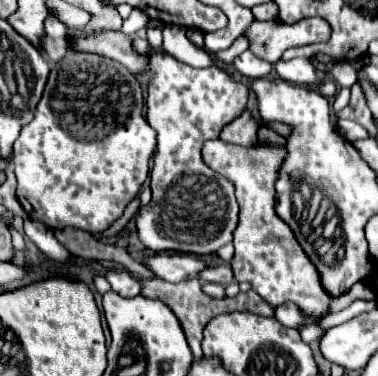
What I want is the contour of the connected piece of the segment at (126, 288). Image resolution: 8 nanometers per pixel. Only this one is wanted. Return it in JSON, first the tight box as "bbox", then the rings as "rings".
{"bbox":[106,269,142,297],"rings":[[[124,269],[106,271],[106,279],[112,285],[112,291],[120,293],[122,297],[136,297],[142,293],[142,283],[134,279],[130,273],[126,273]]]}

